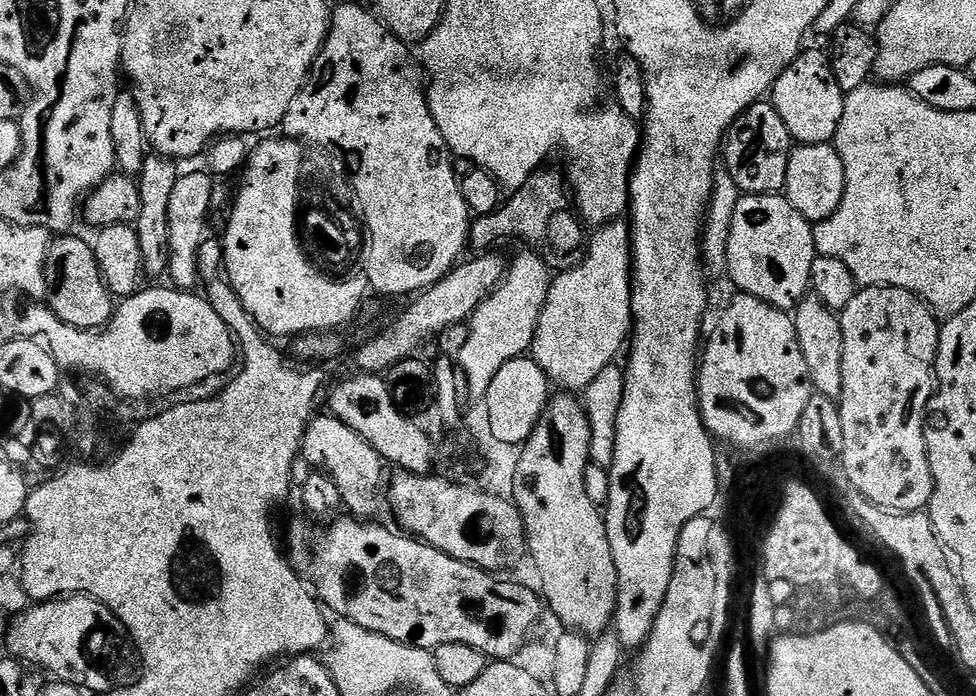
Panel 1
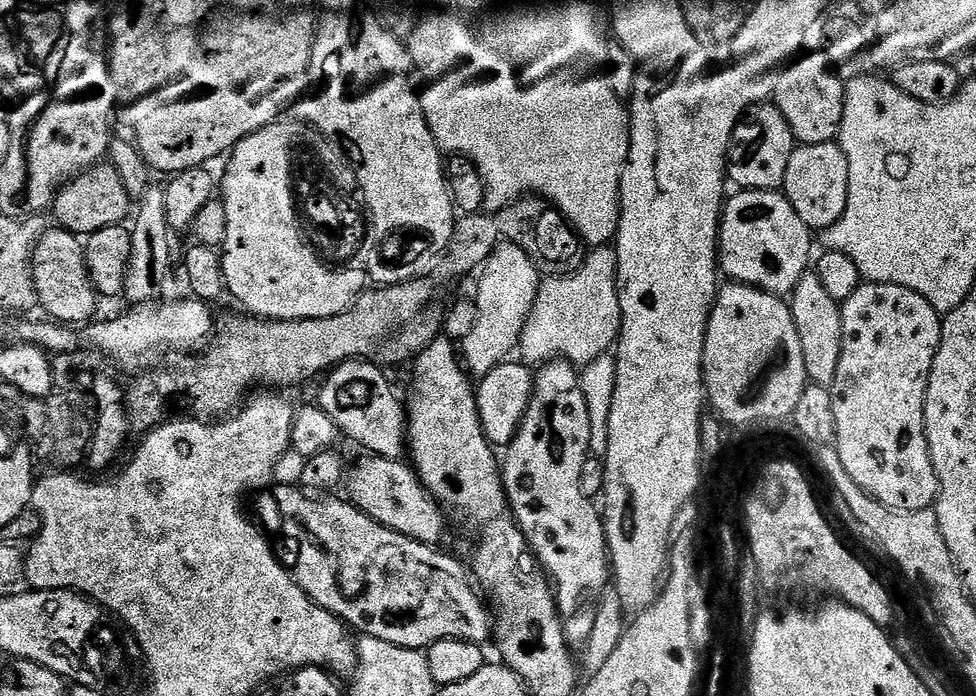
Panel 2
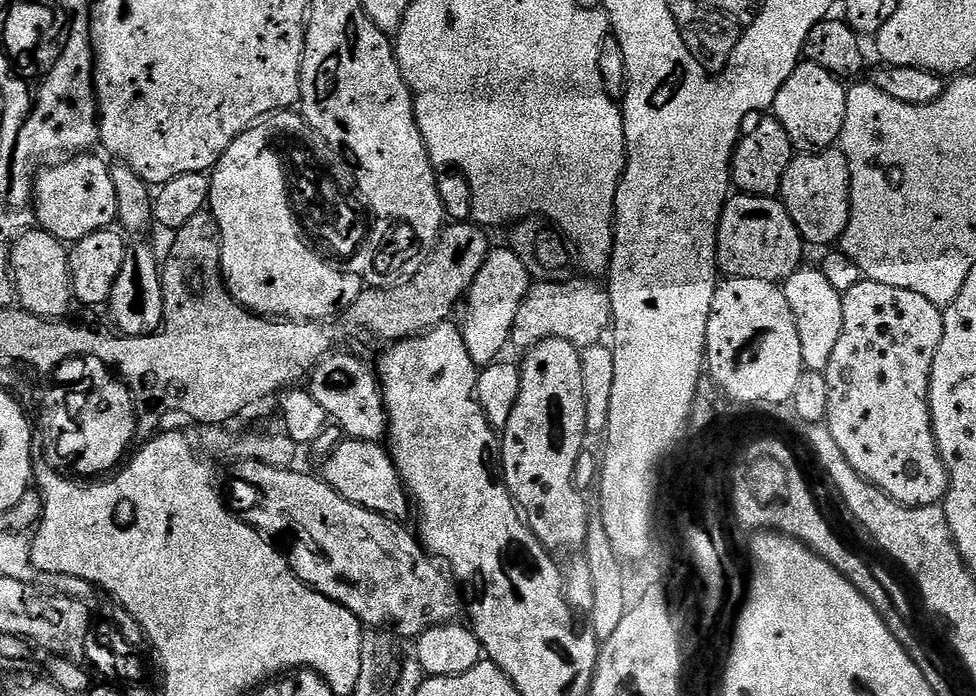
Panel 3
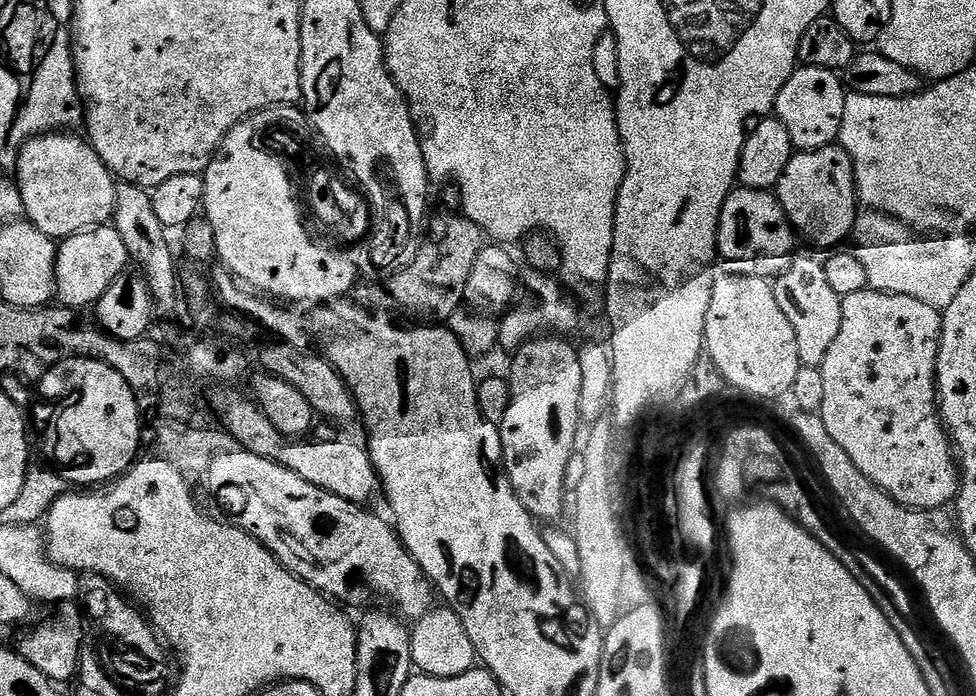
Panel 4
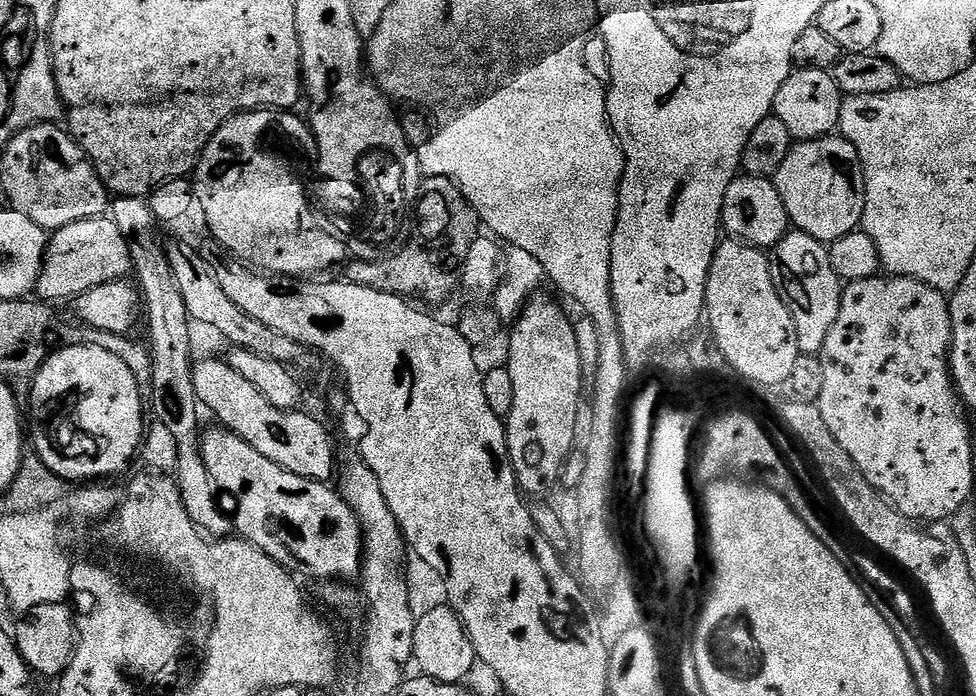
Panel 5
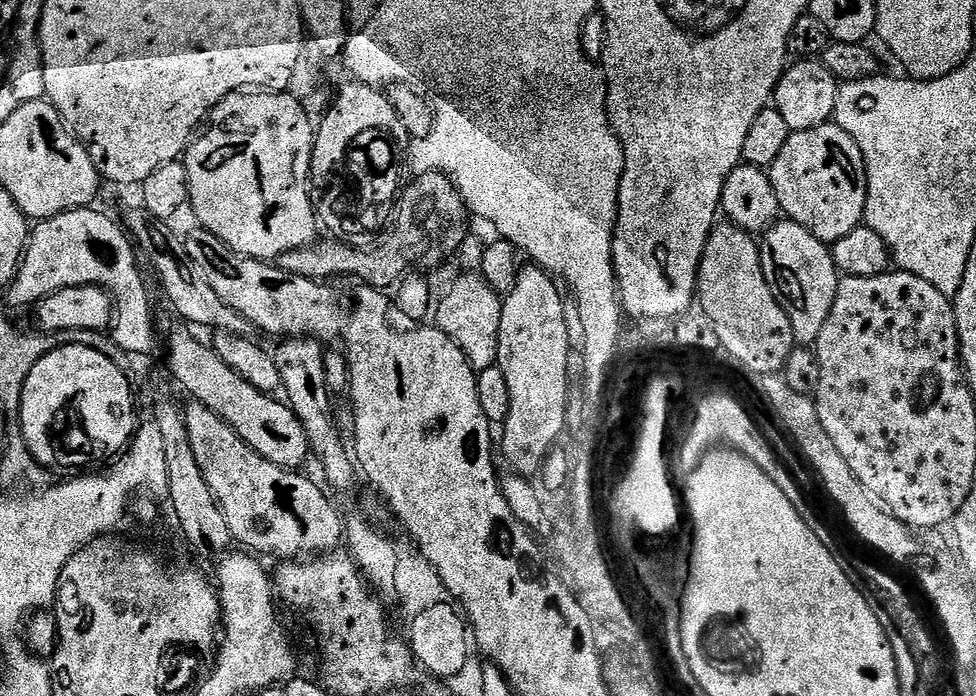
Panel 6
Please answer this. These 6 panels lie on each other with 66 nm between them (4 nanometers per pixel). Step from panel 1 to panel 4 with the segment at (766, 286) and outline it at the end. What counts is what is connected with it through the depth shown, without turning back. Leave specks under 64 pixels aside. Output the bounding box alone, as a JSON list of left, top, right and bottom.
[716,186,793,260]

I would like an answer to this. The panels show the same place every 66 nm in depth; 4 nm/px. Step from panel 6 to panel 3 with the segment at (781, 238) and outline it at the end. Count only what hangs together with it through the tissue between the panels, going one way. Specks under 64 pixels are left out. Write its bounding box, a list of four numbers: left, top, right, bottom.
[782,267,842,372]

